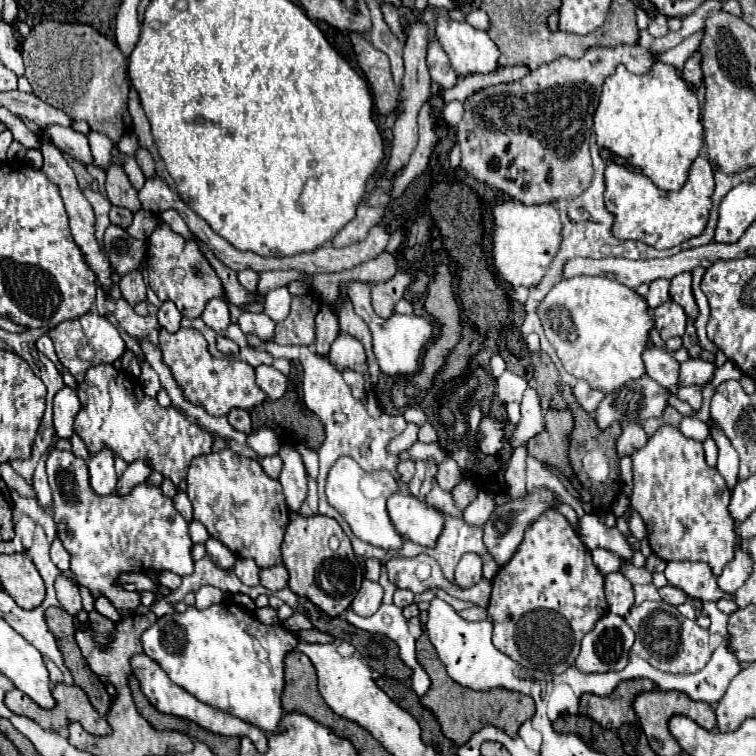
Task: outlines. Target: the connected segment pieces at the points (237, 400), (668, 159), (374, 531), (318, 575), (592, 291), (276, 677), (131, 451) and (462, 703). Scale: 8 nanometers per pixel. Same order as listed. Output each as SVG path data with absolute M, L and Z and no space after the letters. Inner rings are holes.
M181 328L175 334L161 330L159 334L163 360L173 370L175 380L193 404L201 404L211 416L227 416L231 408L251 410L263 404L265 392L255 384L255 368L243 360L217 360L209 354L205 338L191 328Z
M661 62L653 66L653 72L649 72L649 76L637 76L631 74L625 66L617 66L617 70L605 78L593 122L597 146L625 158L633 168L649 176L653 184L661 190L679 190L685 184L689 164L699 156L699 150L703 146L703 126L697 96L691 90L691 84L683 82L677 76L677 70L673 66Z
M343 456L329 470L325 492L327 492L329 504L347 520L347 524L351 526L353 534L359 540L363 540L371 546L383 548L383 550L401 550L403 536L395 530L395 526L387 514L387 508L385 508L387 498L391 494L395 494L395 490L399 490L399 484L389 470L365 472L359 468L359 464L353 458Z
M301 514L289 516L289 526L285 530L285 540L283 540L283 564L291 576L289 588L297 596L309 598L329 616L339 616L343 610L347 610L363 582L361 562L353 554L349 538L333 518L321 514L309 518L303 518ZM331 536L337 536L341 542L335 552L329 548Z
M575 276L561 280L541 300L541 304L537 306L537 316L541 318L545 336L555 348L563 368L575 378L585 380L589 386L603 392L613 392L621 384L645 374L641 352L649 340L649 330L653 326L651 318L647 316L647 302L639 298L635 290L617 284L617 280L609 280L605 276Z
M225 600L221 604L197 610L193 606L187 612L167 614L159 618L151 628L143 632L143 652L155 660L171 678L173 684L187 690L197 700L237 716L269 734L277 732L279 720L283 716L281 692L283 692L283 658L297 646L297 636L285 630L281 624L263 626L253 614L247 614L237 604Z
M111 364L89 368L77 394L81 410L75 418L75 432L81 436L91 456L109 448L125 462L145 462L151 470L161 472L163 478L169 478L177 486L185 480L191 460L211 452L213 436L209 432L189 422L177 408L161 408L157 400L143 394L139 380L125 376L125 372L115 370Z
M425 634L417 640L417 652L419 652L419 662L423 664L423 668L427 670L429 678L431 678L431 688L421 698L421 704L435 714L437 722L441 724L443 734L449 740L453 740L457 746L463 746L477 730L481 730L483 726L489 726L489 724L493 724L495 728L499 728L505 734L509 734L511 738L515 738L519 726L535 714L535 702L531 696L503 690L503 688L495 688L495 690L487 690L487 692L475 692L471 688L465 688L465 686L453 682L447 676L441 660L435 656L435 650L433 650L429 638L425 638Z

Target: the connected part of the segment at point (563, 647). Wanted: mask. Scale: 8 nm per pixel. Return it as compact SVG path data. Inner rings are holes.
M547 510L537 522L531 524L515 556L493 578L491 602L487 608L493 622L493 644L527 668L549 674L565 672L575 664L581 638L595 628L597 620L607 610L603 580L603 574L591 562L591 552L583 546L573 526L559 510Z

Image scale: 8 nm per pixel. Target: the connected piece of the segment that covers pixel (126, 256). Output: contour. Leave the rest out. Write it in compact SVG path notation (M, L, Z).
M109 226L105 230L103 250L105 250L113 270L119 276L135 270L145 260L145 242L131 238L119 226Z

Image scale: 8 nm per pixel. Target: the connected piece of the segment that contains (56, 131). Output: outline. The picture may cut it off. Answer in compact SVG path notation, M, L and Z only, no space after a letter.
M45 126L43 132L49 136L49 140L61 150L67 152L69 156L73 156L75 160L83 162L83 164L91 164L91 152L89 152L89 144L87 144L87 136L75 132L73 128L65 128L65 126Z

